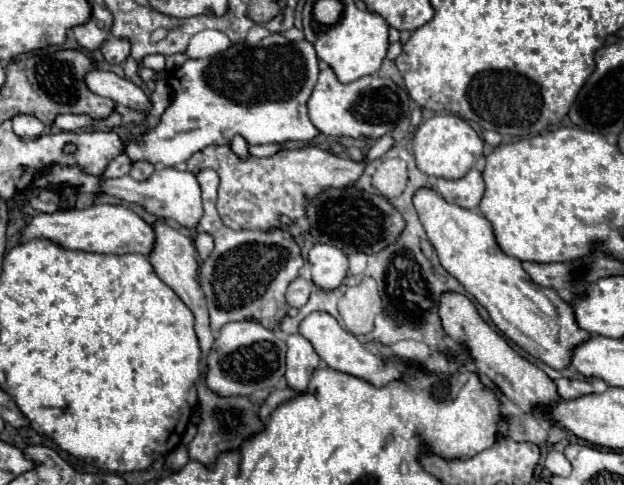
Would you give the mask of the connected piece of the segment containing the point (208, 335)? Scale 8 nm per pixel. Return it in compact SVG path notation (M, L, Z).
M155 223L153 229L155 229L155 247L153 247L151 255L149 255L149 261L151 261L157 277L161 281L165 281L181 297L181 301L193 311L193 315L195 315L195 333L199 337L199 345L201 345L203 361L205 361L215 337L213 337L213 333L209 329L209 313L207 313L207 305L205 305L205 295L203 295L203 289L201 289L199 281L197 281L199 265L197 265L197 257L195 257L193 239L185 237L177 229L171 229L165 223Z

